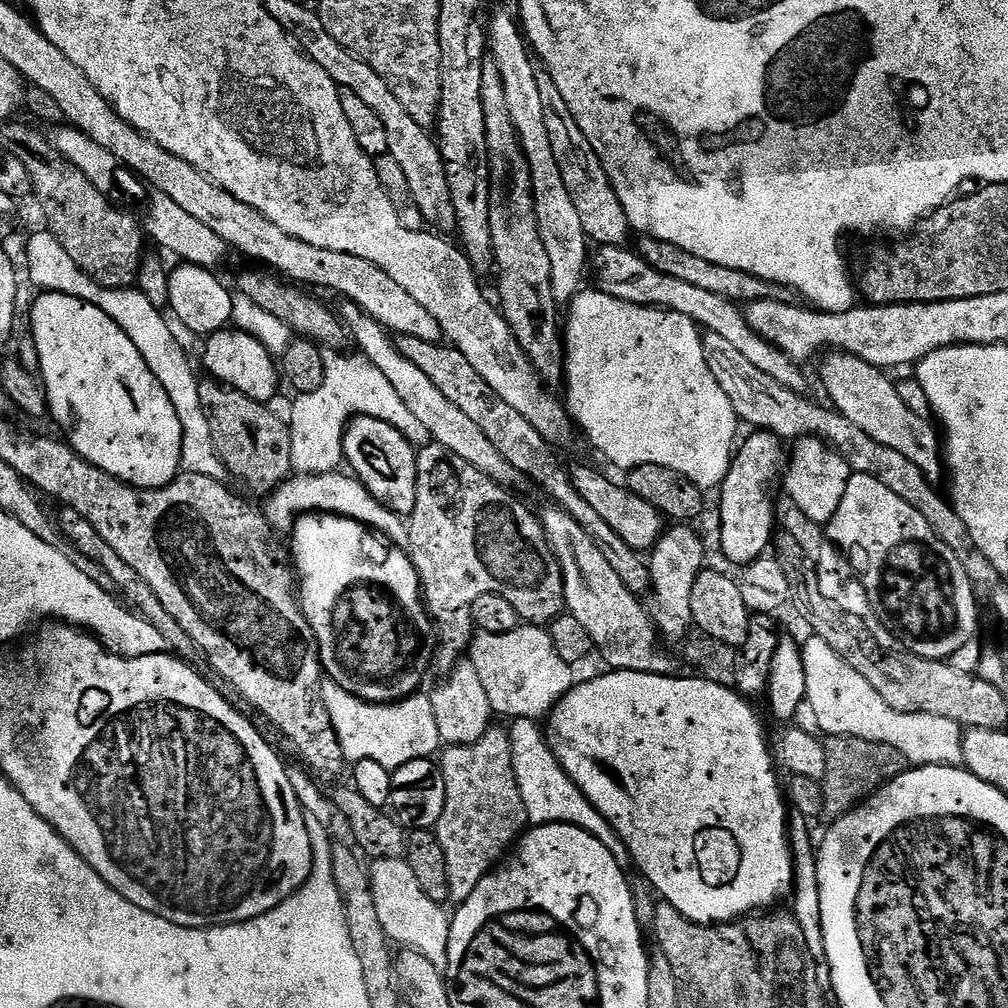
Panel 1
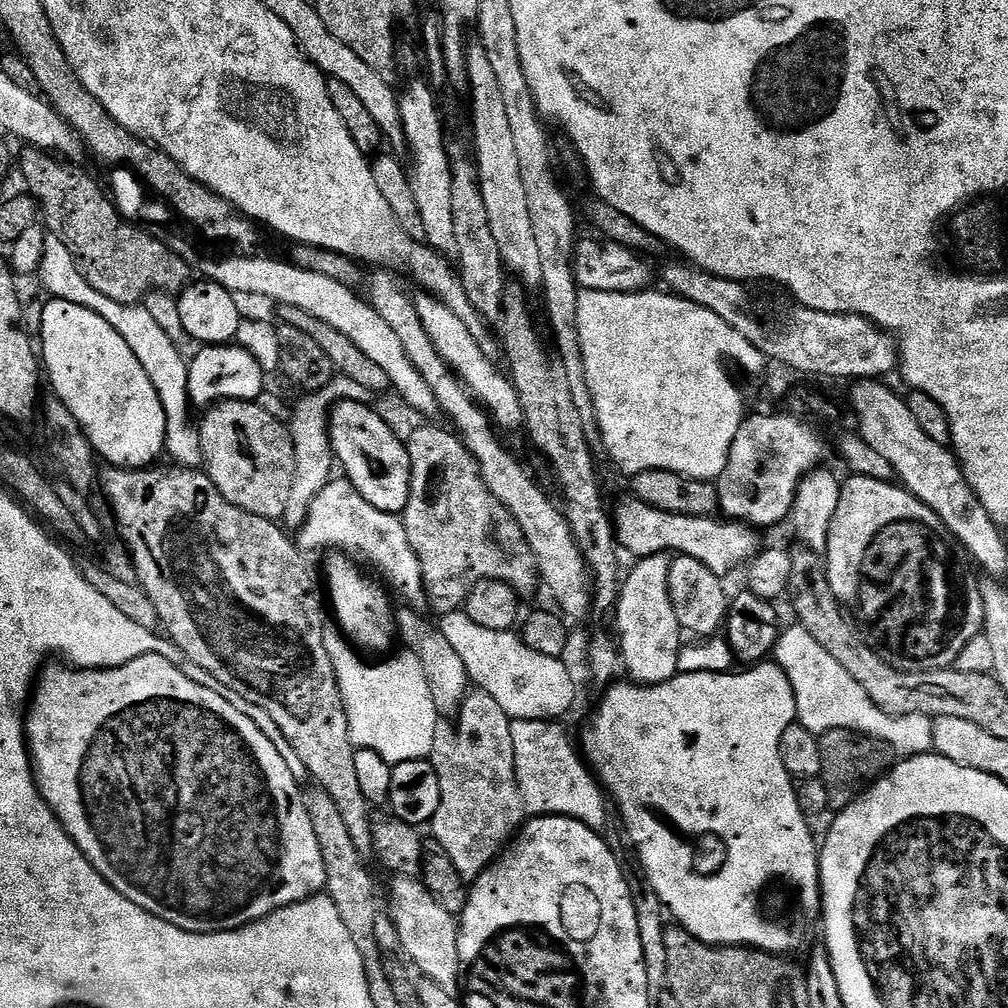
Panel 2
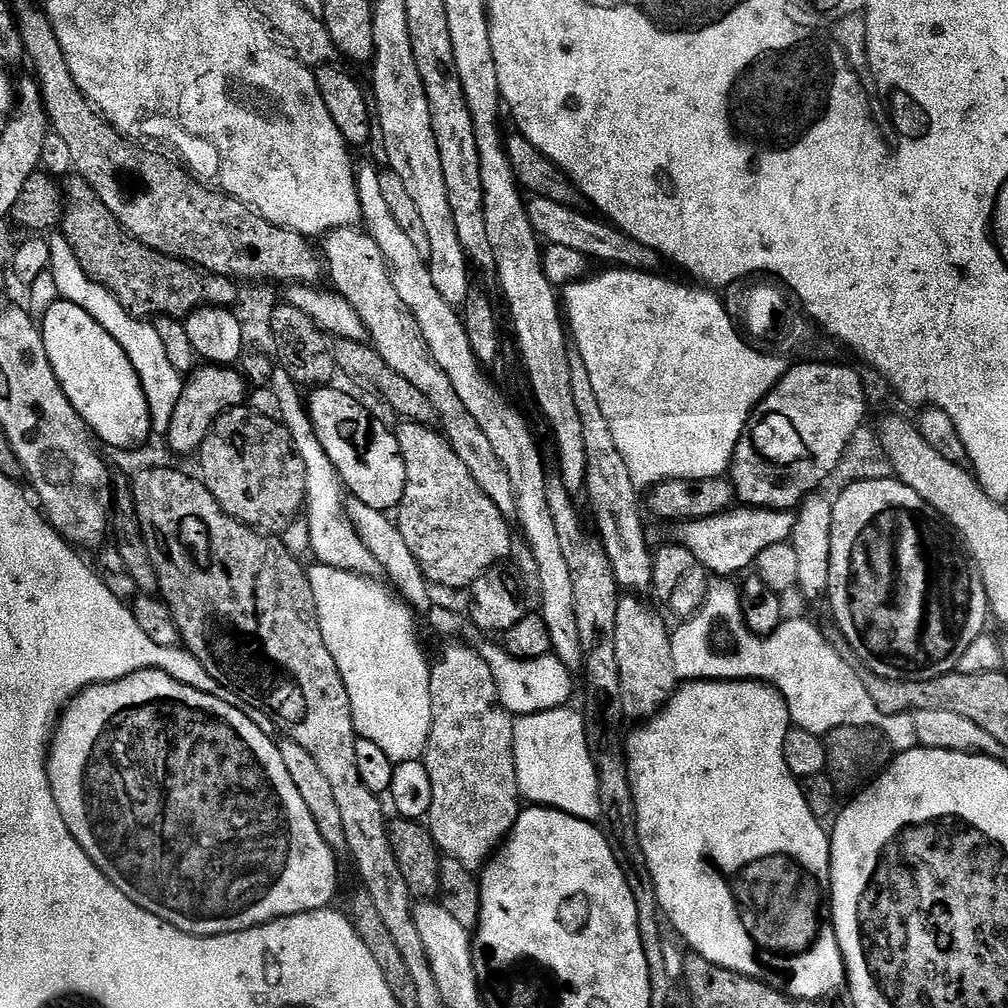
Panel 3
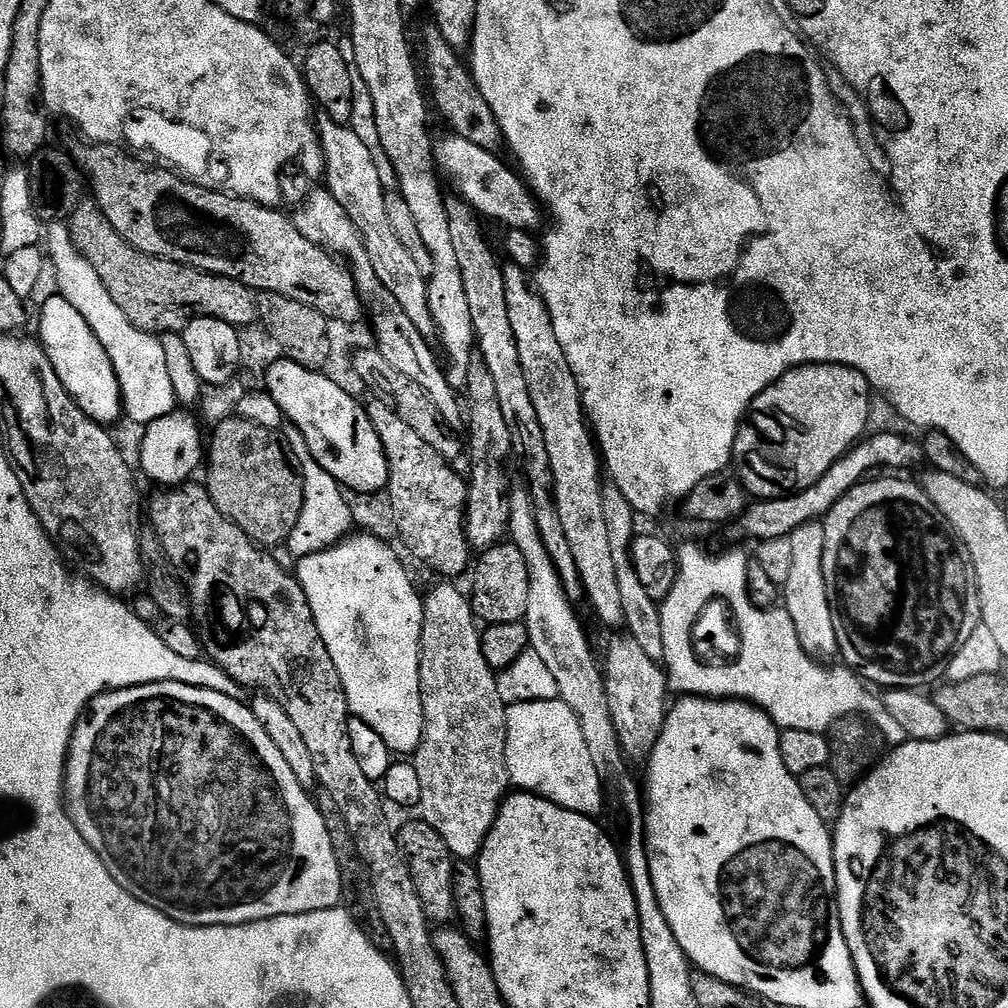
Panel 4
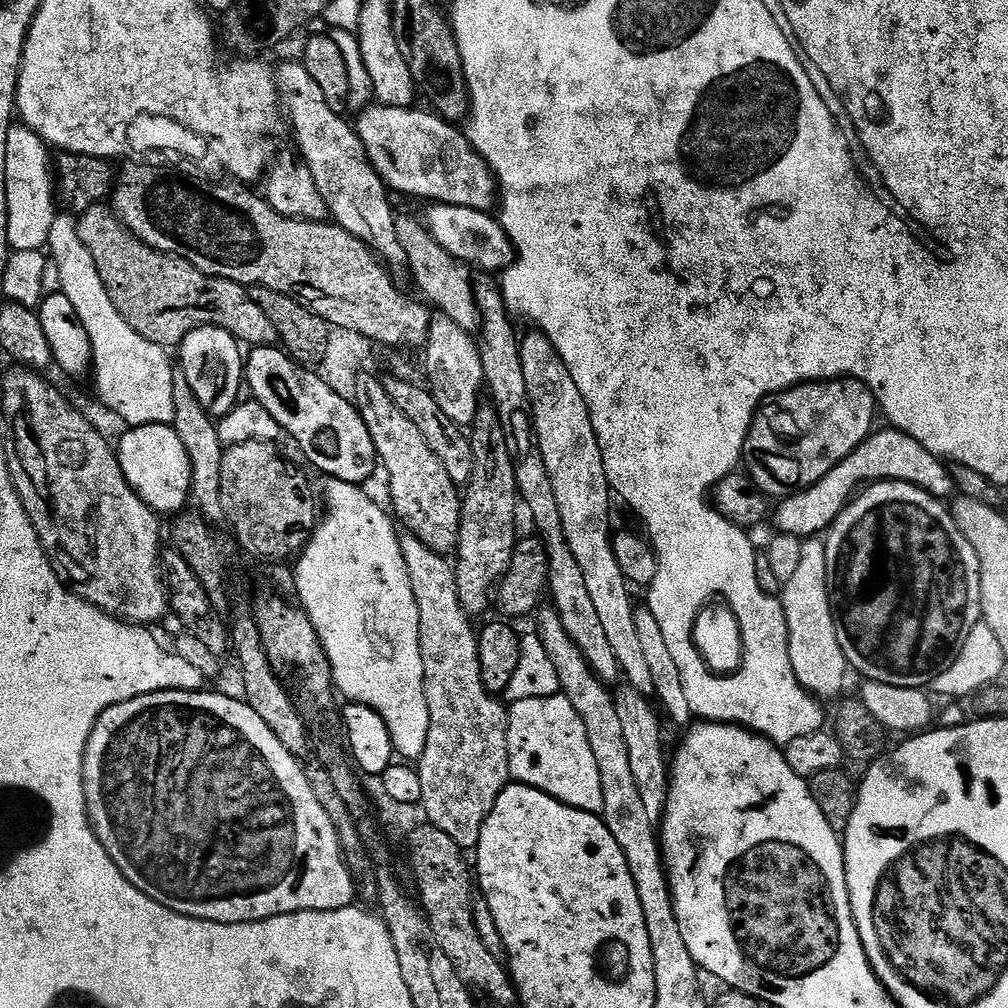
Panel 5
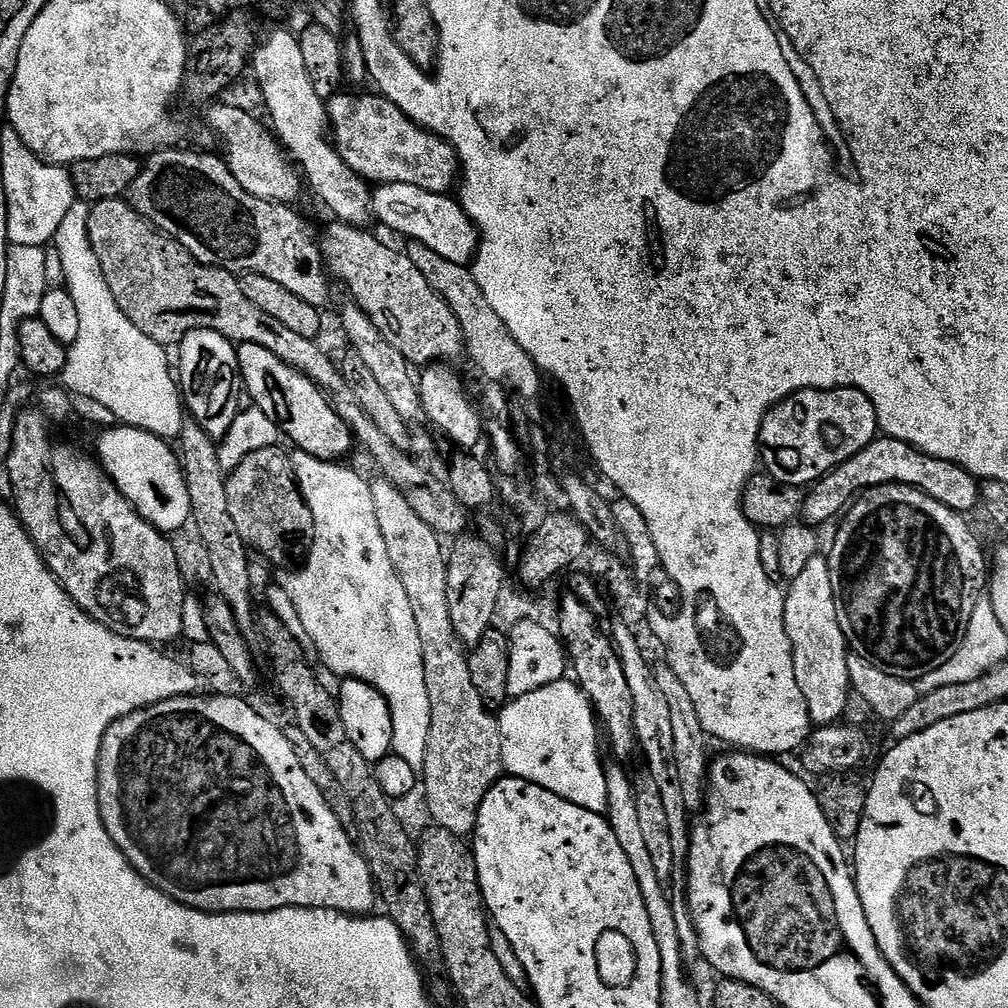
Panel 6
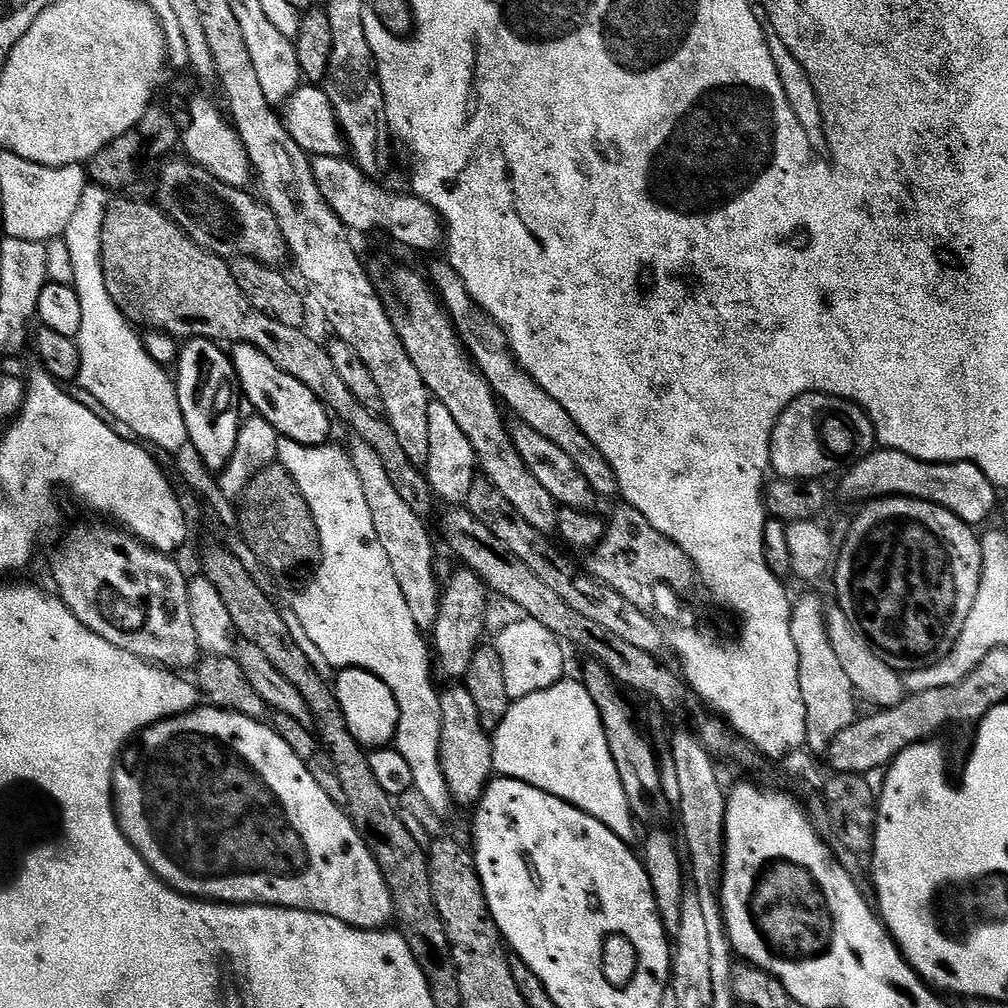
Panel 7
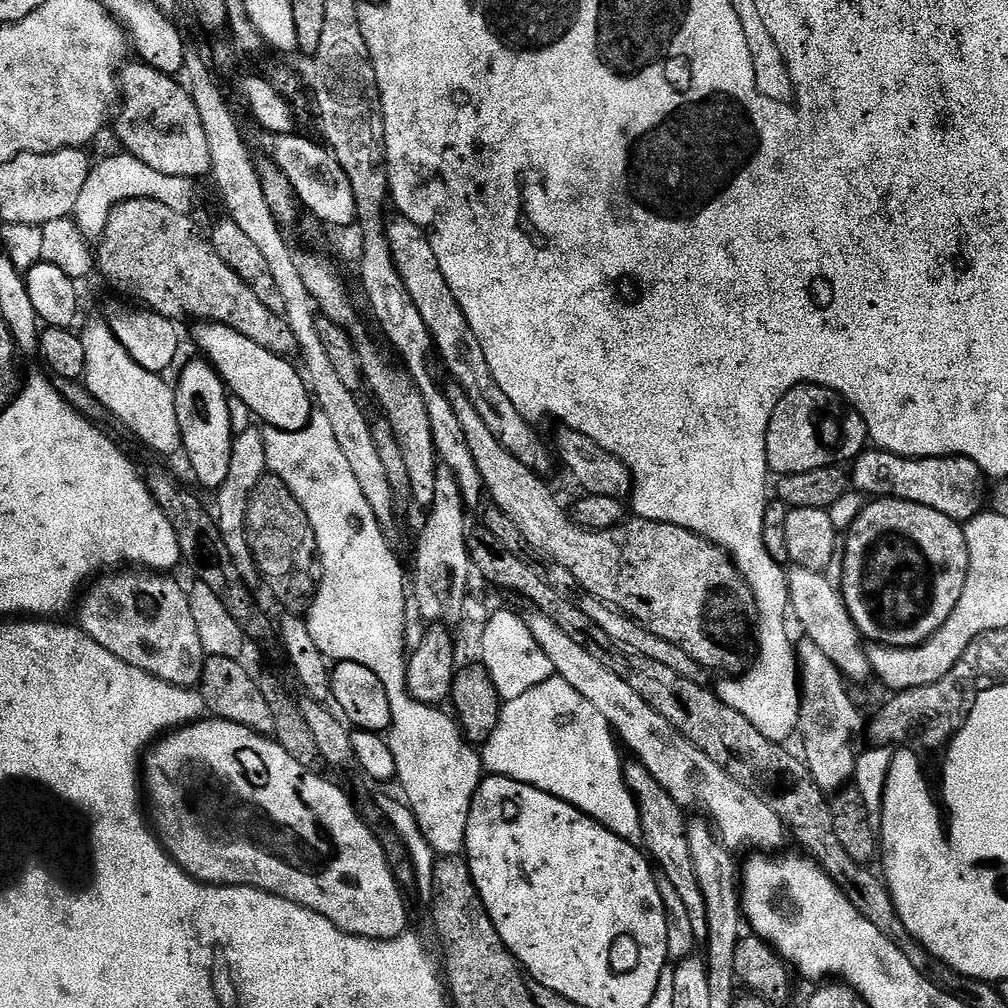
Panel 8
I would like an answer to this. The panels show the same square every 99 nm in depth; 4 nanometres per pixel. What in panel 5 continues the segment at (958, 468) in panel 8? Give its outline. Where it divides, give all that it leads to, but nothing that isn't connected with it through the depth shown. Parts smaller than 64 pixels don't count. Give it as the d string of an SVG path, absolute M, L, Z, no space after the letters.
M891 426L885 427L885 429L885 432L873 431L872 435L867 436L848 457L842 462L838 462L838 466L834 466L834 470L830 470L821 480L814 482L814 486L803 488L801 492L795 492L792 496L783 497L777 503L780 505L777 508L775 505L774 508L774 520L776 516L775 531L786 536L819 537L821 534L827 533L828 529L832 527L832 523L842 514L842 510L848 505L849 500L857 495L861 486L875 484L882 480L897 480L898 482L913 484L915 488L920 488L926 494L936 497L937 500L947 501L949 499L947 496L953 495L954 492L949 465L941 457L935 456L930 450L926 450L926 446L922 446L922 442L910 438L910 434L897 432Z

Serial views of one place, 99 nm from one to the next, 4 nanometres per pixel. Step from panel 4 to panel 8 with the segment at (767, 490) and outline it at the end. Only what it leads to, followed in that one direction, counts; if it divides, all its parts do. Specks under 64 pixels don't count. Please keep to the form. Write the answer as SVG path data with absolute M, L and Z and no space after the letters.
M800 384L774 406L766 434L768 467L781 477L840 466L845 463L843 460L855 461L868 443L868 427L863 416L839 392L817 384Z

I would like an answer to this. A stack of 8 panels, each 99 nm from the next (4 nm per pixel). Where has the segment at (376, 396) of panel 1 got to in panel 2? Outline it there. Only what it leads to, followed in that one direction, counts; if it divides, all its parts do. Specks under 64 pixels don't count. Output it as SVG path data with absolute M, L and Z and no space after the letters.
M336 378L321 392L305 395L300 398L304 400L297 402L296 413L293 414L292 420L290 419L290 431L294 442L294 478L296 481L294 490L290 494L290 506L286 506L286 514L283 518L283 523L289 529L297 530L304 526L307 522L308 508L314 502L315 496L333 479L334 453L330 435L330 409L341 400L364 402L369 399L369 396L370 393L362 386L358 386L358 382Z

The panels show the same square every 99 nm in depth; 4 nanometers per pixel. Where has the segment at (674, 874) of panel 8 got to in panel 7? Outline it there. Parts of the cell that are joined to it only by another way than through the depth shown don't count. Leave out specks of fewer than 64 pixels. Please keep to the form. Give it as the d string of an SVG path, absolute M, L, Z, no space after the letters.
M593 658L587 663L589 664L584 668L582 683L590 698L594 698L594 706L598 706L598 714L602 718L602 730L606 730L606 746L610 746L610 758L614 758L614 767L618 769L622 790L626 790L626 802L630 802L633 817L640 822L645 820L648 826L664 822L660 820L667 818L670 805L662 790L660 756L640 733L640 728L636 725L636 716L624 701L625 693L608 672L608 667Z

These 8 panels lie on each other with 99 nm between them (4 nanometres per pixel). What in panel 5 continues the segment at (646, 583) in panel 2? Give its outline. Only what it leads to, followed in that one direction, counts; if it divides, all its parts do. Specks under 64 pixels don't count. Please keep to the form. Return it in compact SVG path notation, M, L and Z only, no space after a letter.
M620 687L615 689L614 695L618 718L622 722L622 735L626 738L626 750L630 753L630 771L635 785L638 786L638 794L642 797L646 815L653 826L656 826L664 818L670 779L670 768L666 763L666 756L664 760L664 736L660 730L662 716L657 705L649 697L633 688Z

